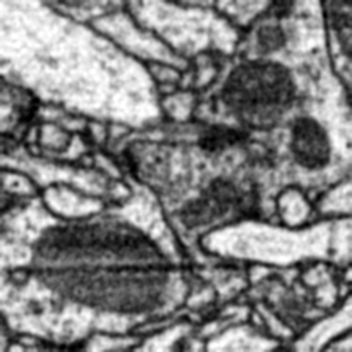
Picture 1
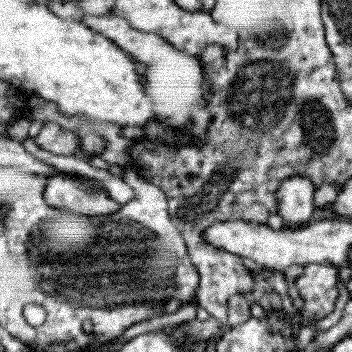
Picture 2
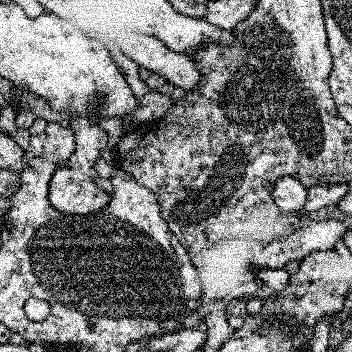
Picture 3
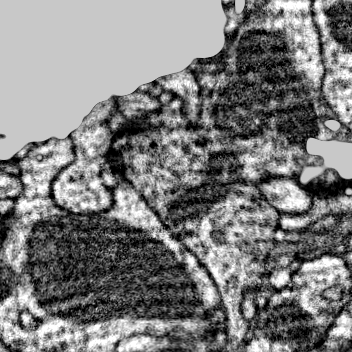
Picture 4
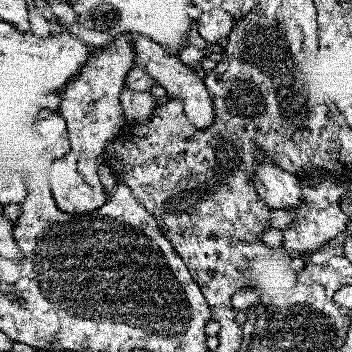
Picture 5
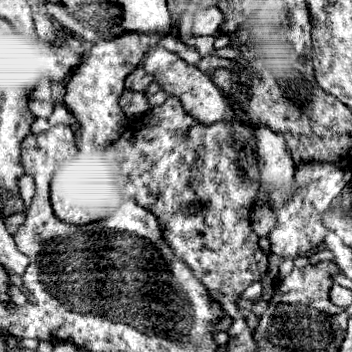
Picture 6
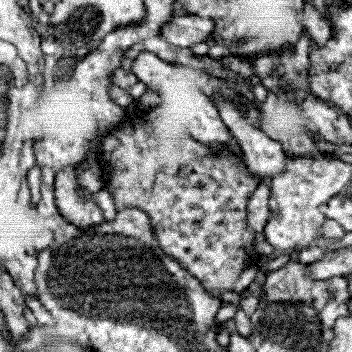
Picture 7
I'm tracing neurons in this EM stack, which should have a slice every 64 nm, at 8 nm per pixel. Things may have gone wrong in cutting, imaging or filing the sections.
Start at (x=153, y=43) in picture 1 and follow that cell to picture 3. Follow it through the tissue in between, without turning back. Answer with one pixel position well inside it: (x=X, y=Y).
(x=146, y=51)

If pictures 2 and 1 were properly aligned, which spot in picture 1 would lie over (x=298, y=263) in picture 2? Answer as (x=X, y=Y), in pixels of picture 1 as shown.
(x=299, y=258)

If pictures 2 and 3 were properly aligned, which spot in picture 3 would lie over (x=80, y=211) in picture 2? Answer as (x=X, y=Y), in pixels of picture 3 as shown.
(x=74, y=211)

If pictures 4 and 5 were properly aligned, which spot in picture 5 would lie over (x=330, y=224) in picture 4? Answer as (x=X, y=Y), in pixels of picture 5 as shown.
(x=332, y=220)

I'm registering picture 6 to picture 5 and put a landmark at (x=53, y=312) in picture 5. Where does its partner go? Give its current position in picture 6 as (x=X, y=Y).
(x=53, y=306)

